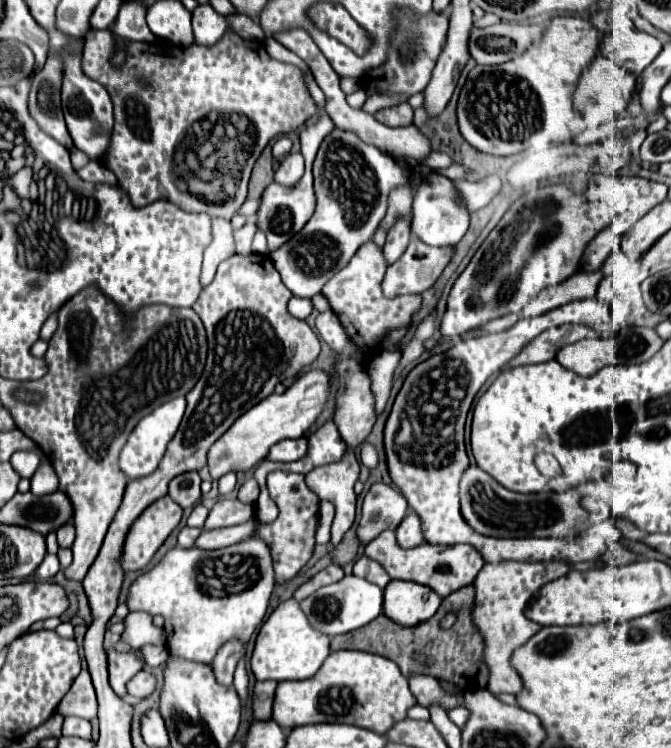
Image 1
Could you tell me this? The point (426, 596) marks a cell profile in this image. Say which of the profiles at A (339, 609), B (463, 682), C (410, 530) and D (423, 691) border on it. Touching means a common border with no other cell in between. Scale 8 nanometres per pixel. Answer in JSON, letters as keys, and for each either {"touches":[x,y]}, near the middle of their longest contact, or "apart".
{"A":{"touches":[382,600]},"B":{"touches":[411,625]},"C":"apart","D":"apart"}

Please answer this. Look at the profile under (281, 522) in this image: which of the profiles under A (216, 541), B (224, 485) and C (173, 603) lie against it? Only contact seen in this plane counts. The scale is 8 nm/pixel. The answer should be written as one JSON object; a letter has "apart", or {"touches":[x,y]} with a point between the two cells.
{"A":{"touches":[253,527]},"B":"apart","C":{"touches":[270,555]}}

